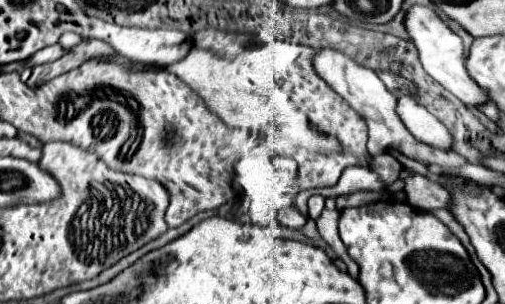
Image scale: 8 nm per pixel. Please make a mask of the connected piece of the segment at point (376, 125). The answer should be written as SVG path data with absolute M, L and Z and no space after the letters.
M316 49L312 67L340 97L344 97L360 115L364 115L364 119L368 123L368 131L370 131L370 139L368 139L370 155L378 155L386 147L392 147L392 149L398 149L400 153L404 153L406 157L424 159L428 163L438 163L438 165L446 165L446 167L466 165L466 159L462 159L454 151L428 147L428 145L412 139L412 135L408 131L404 131L404 125L396 115L396 95L390 93L384 87L384 83L380 83L380 79L376 75L372 75L372 71L368 67L358 65L356 61L352 61L352 57L336 51L336 49Z

